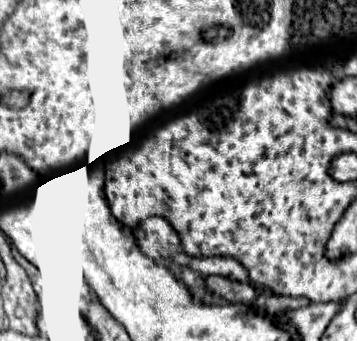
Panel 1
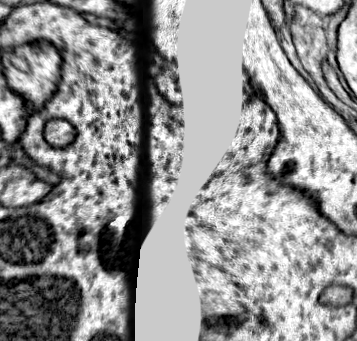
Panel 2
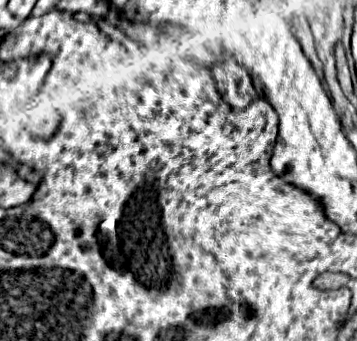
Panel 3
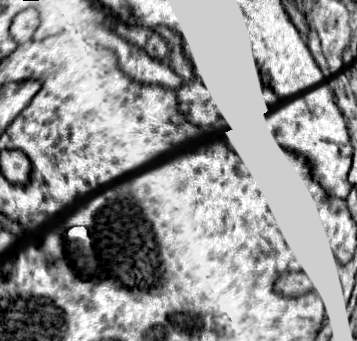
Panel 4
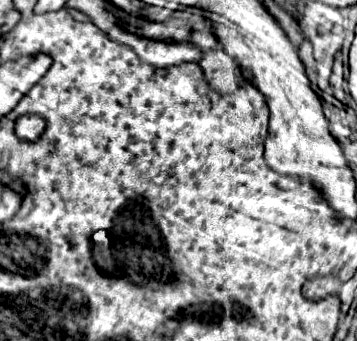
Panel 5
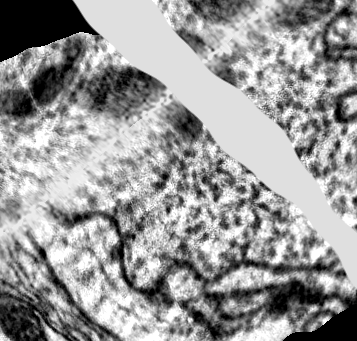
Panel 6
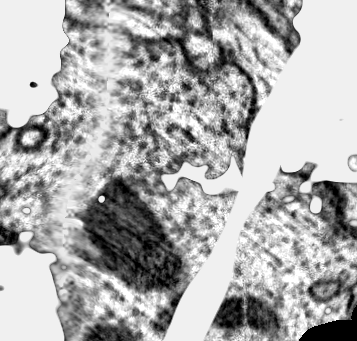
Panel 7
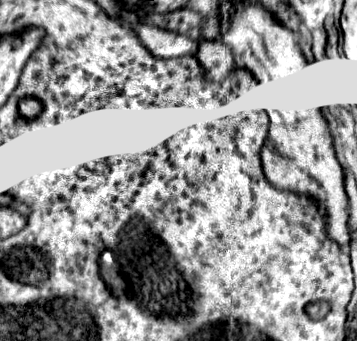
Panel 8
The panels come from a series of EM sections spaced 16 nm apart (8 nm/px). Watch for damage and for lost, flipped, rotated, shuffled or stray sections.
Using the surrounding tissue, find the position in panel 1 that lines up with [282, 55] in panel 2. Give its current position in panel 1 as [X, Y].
[90, 278]

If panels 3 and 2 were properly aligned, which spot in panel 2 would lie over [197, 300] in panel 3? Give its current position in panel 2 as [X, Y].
[210, 307]

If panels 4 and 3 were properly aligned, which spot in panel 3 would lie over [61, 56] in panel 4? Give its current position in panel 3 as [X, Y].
[60, 33]

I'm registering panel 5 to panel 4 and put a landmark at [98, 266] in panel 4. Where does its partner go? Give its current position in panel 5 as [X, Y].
[113, 264]

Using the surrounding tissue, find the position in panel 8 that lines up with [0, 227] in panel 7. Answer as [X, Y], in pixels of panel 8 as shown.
[33, 246]

